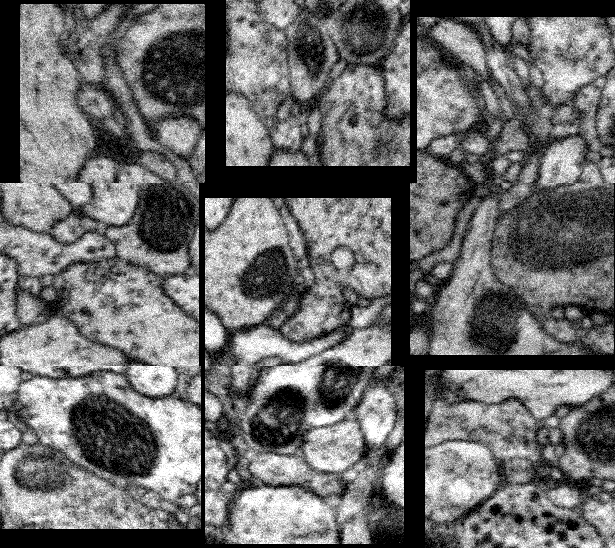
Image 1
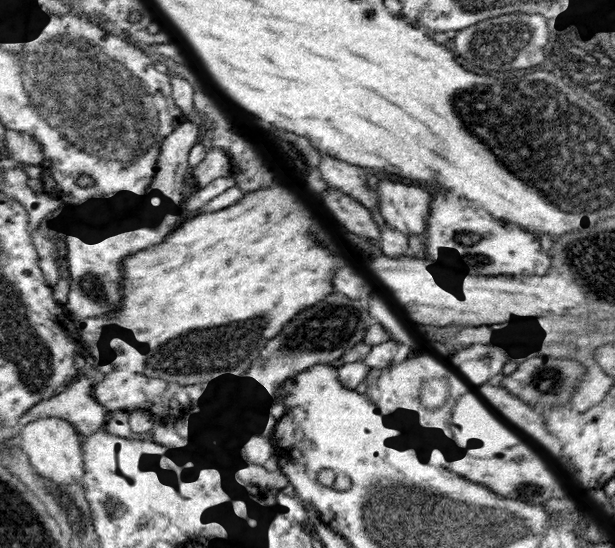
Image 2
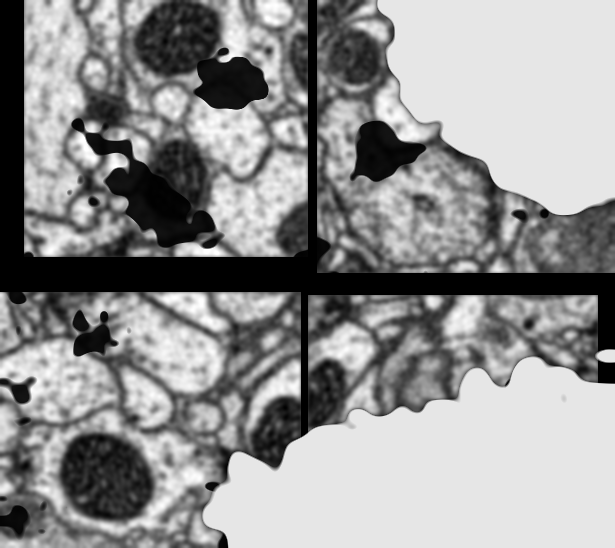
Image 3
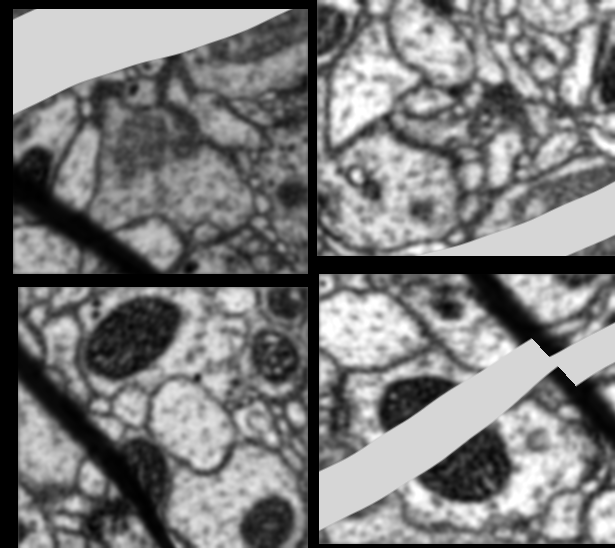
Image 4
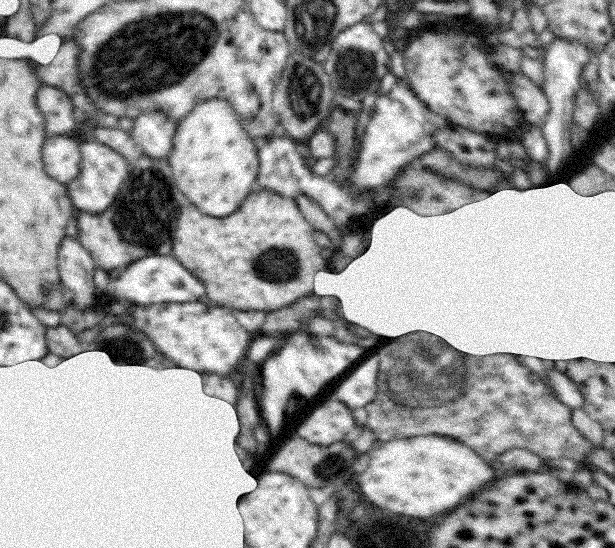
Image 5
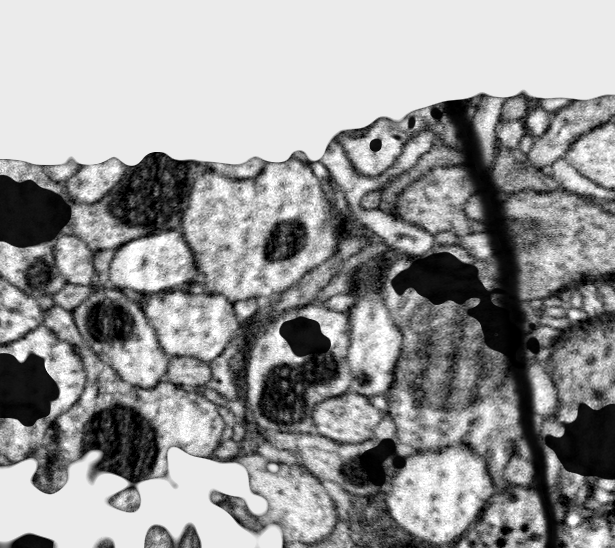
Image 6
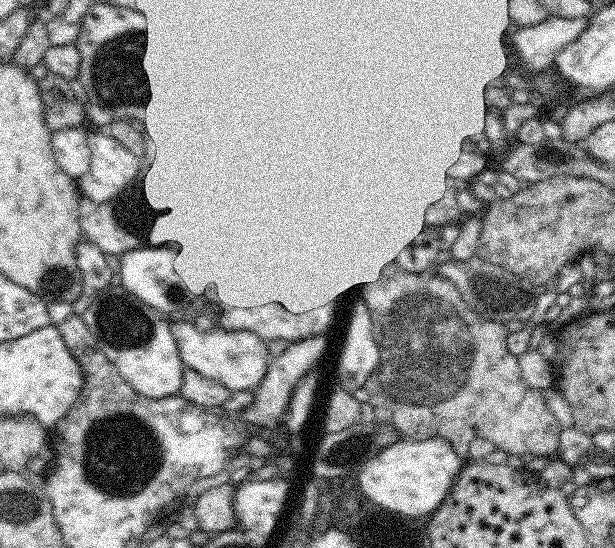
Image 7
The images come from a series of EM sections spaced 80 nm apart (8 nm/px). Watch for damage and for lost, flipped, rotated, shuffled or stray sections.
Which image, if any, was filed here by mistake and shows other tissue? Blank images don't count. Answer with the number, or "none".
2

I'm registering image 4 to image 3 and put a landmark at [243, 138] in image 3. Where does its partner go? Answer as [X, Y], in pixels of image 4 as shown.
[204, 429]

